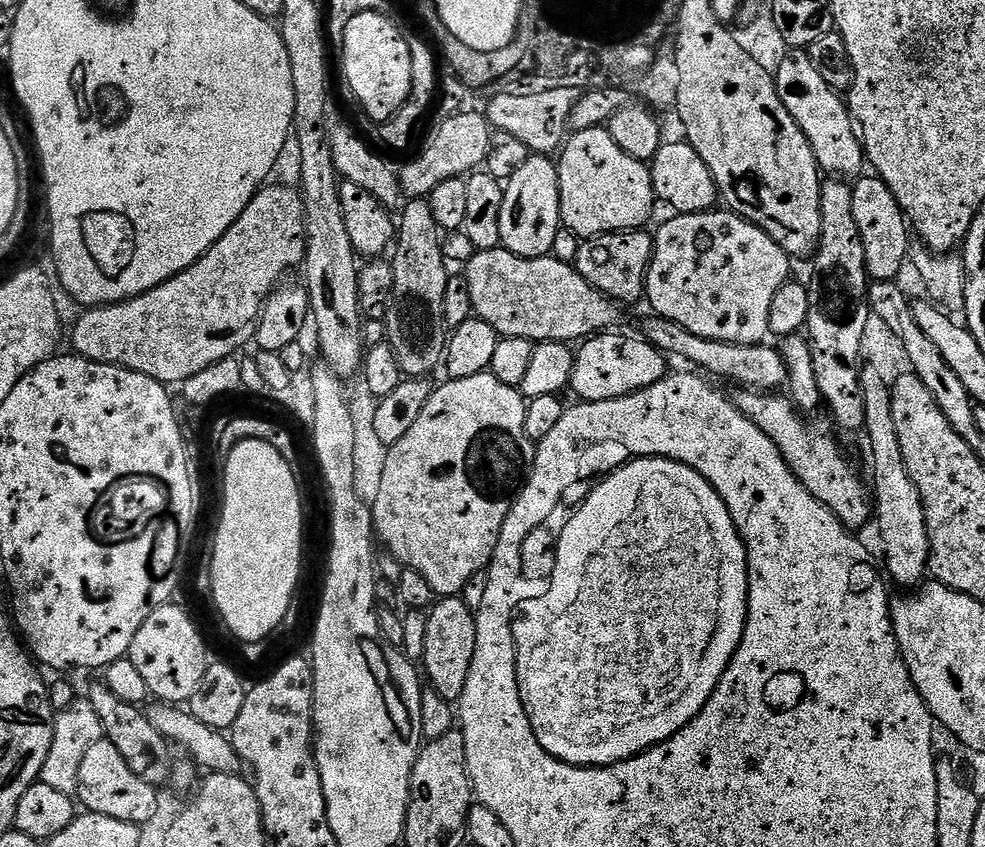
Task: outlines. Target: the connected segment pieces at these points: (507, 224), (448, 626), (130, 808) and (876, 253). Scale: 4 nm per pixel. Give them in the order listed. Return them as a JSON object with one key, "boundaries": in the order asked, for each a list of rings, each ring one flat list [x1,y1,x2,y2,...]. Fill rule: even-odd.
{"boundaries":[[[532,154,528,161,506,181,502,218,500,219,500,243,506,251,524,259,538,259,549,255,554,246,554,236,562,227,560,218,560,174,555,163,547,155]],[[445,596,437,599,428,612,426,622,426,650,422,661,422,672,430,683,431,691,442,694,442,698,459,701,462,690,466,690,466,677,470,675,470,662,474,662,474,638,476,637,476,614,466,606,460,596]],[[100,739,94,742,85,757,82,758,81,770,78,772,78,800,89,812,106,814,106,818,118,818,122,822,130,822,147,826,156,816,156,792,153,785,142,782,130,766,126,766,122,754,118,754,118,749,111,742]],[[875,174,867,175,861,175,855,181,857,184,851,185,851,190,854,198,854,222,858,222,858,230,862,230,862,246,866,246,868,274,872,280,896,280,908,260,910,221,898,206,890,186,886,186,886,182,882,182]]]}

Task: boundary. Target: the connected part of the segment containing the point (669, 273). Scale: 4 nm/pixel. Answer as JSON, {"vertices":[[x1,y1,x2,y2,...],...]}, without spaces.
{"vertices":[[731,210,720,211,682,212,673,215,671,217,673,220,666,221,660,229,655,229,652,246,652,265,648,267,646,300,647,303,652,303,651,311,655,315,666,318,670,322,678,322,678,326,690,330,690,334,698,334,698,338,710,338,714,342,730,342,731,344,762,344,770,336,768,327,770,326,770,306,774,303,774,294,778,294,778,290,782,290,782,286,789,283,791,276,788,275,792,272,794,260,793,257,786,254,786,250,782,250,782,246,778,246,778,242,774,242,774,238,770,238,770,234,766,234,766,230,754,226,737,212]]}

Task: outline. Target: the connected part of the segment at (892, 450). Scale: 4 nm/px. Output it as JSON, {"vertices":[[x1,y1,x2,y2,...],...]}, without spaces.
{"vertices":[[865,363,860,370,863,397,866,401,866,422,863,431,868,432,868,452,872,455,872,480,874,489,874,516,880,519,880,540,884,543,884,564,887,575,892,575,893,585,901,584,901,589,912,590,929,575,930,538,926,530,926,510,906,470,906,461,902,458,902,445,898,442,898,429,894,426,894,402,892,390,874,366]]}

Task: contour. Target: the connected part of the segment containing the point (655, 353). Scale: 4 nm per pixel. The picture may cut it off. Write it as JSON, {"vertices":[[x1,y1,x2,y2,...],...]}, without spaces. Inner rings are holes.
{"vertices":[[612,334,593,335,579,345,580,349,575,349,570,388,580,395,577,397,581,401,602,402,629,396,646,386,654,386,654,382,669,375,669,361,665,353,648,343,647,339,635,340,632,336,610,335]]}

